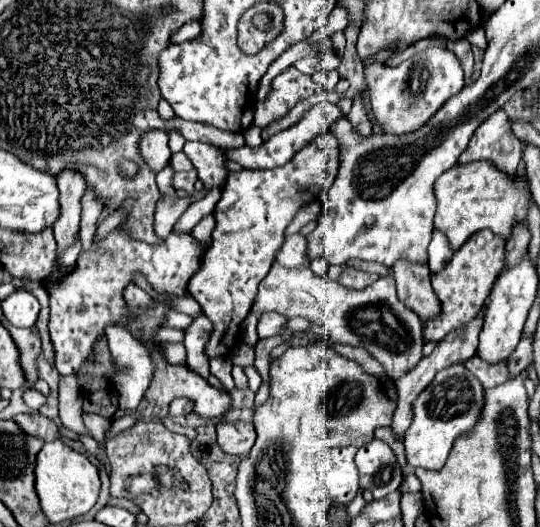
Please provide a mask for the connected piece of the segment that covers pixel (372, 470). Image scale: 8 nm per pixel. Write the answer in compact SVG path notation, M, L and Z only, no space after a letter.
M373 439L359 447L355 463L359 467L359 487L369 489L375 499L383 499L401 485L401 465L385 441Z

